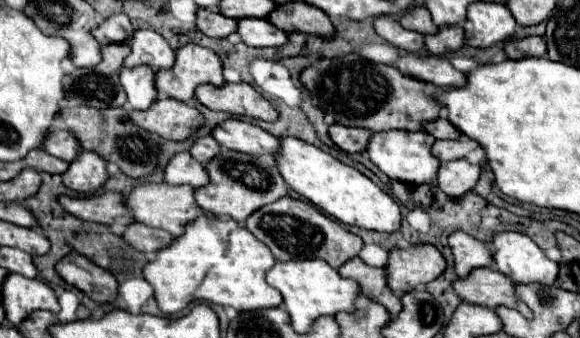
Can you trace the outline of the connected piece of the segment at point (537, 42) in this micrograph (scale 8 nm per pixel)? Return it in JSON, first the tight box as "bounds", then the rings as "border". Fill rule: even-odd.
{"bounds":[504,37,546,59],"border":[[[524,37],[510,39],[504,45],[504,51],[510,59],[528,59],[528,57],[546,57],[546,43],[542,37]]]}

